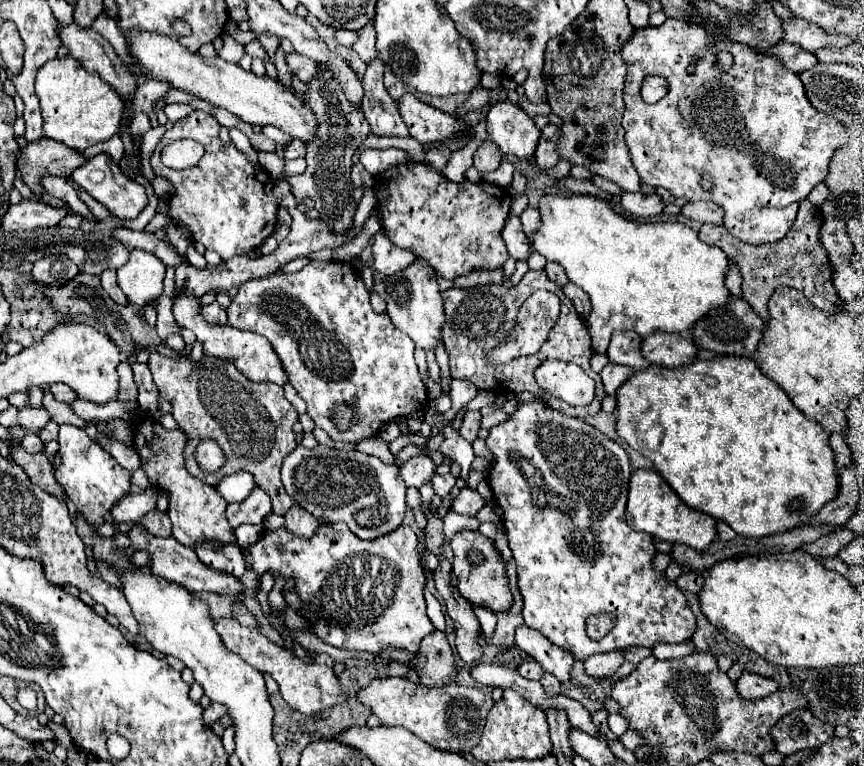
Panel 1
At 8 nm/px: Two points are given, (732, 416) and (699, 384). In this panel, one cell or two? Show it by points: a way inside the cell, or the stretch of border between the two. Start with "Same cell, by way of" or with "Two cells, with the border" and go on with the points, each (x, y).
Same cell, by way of (713, 404)

